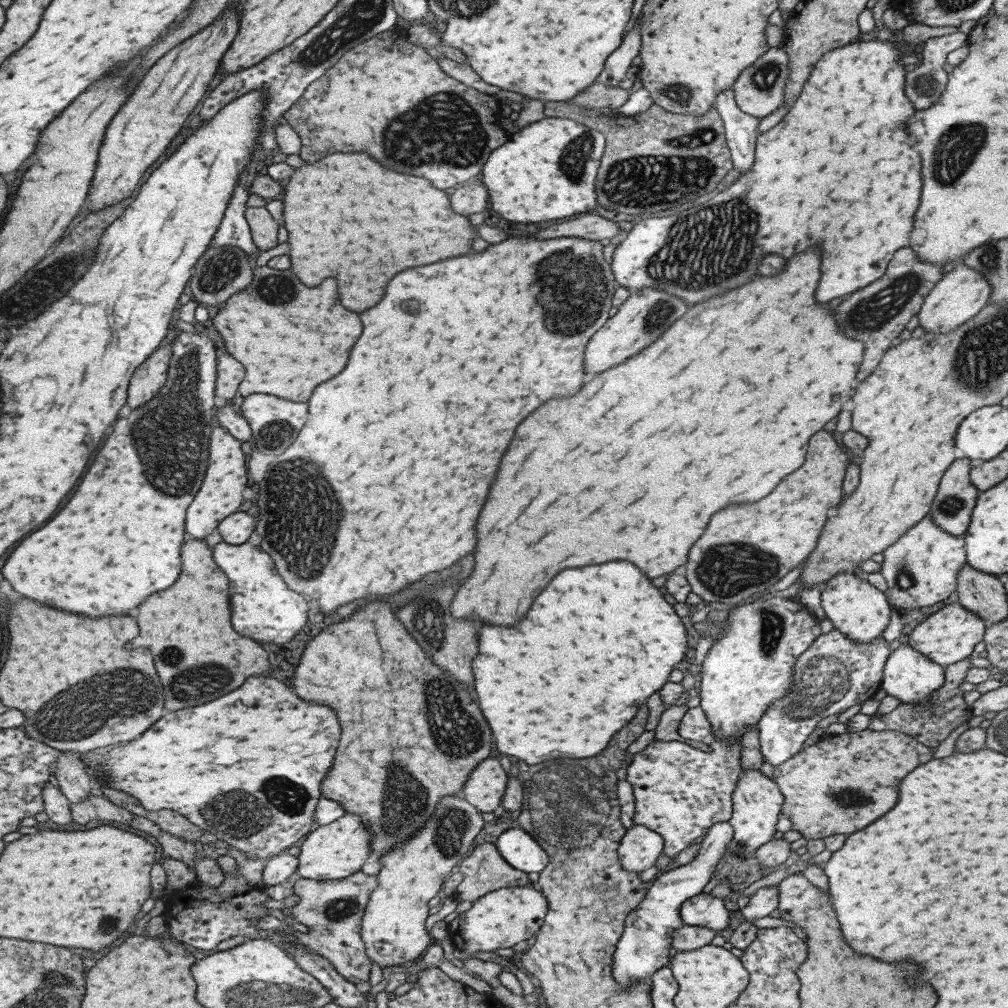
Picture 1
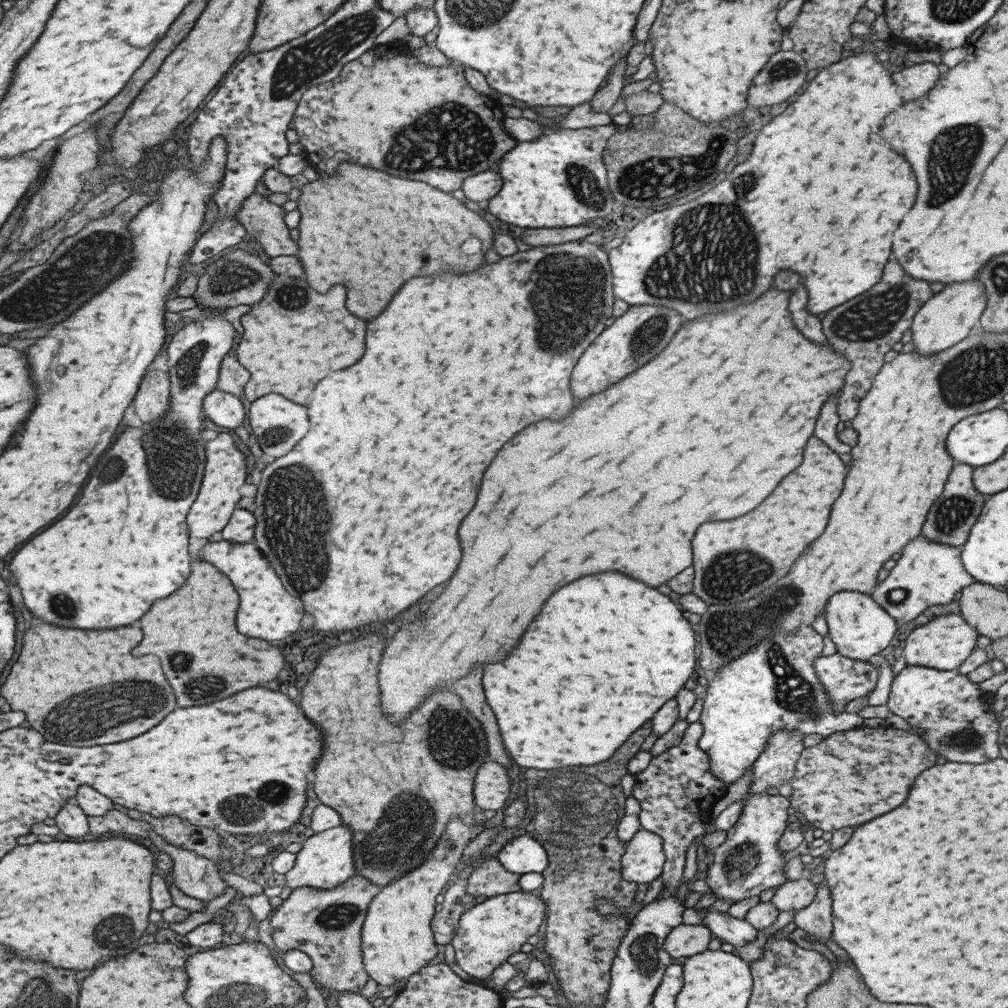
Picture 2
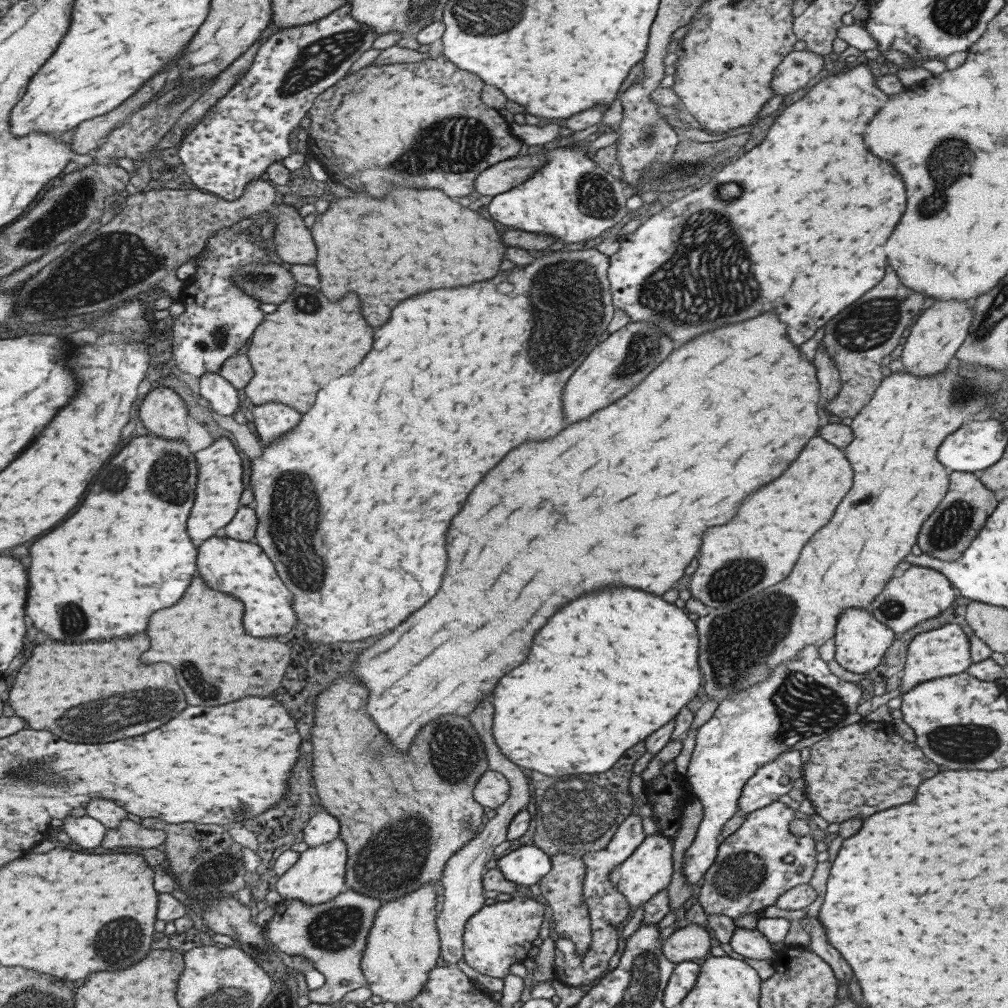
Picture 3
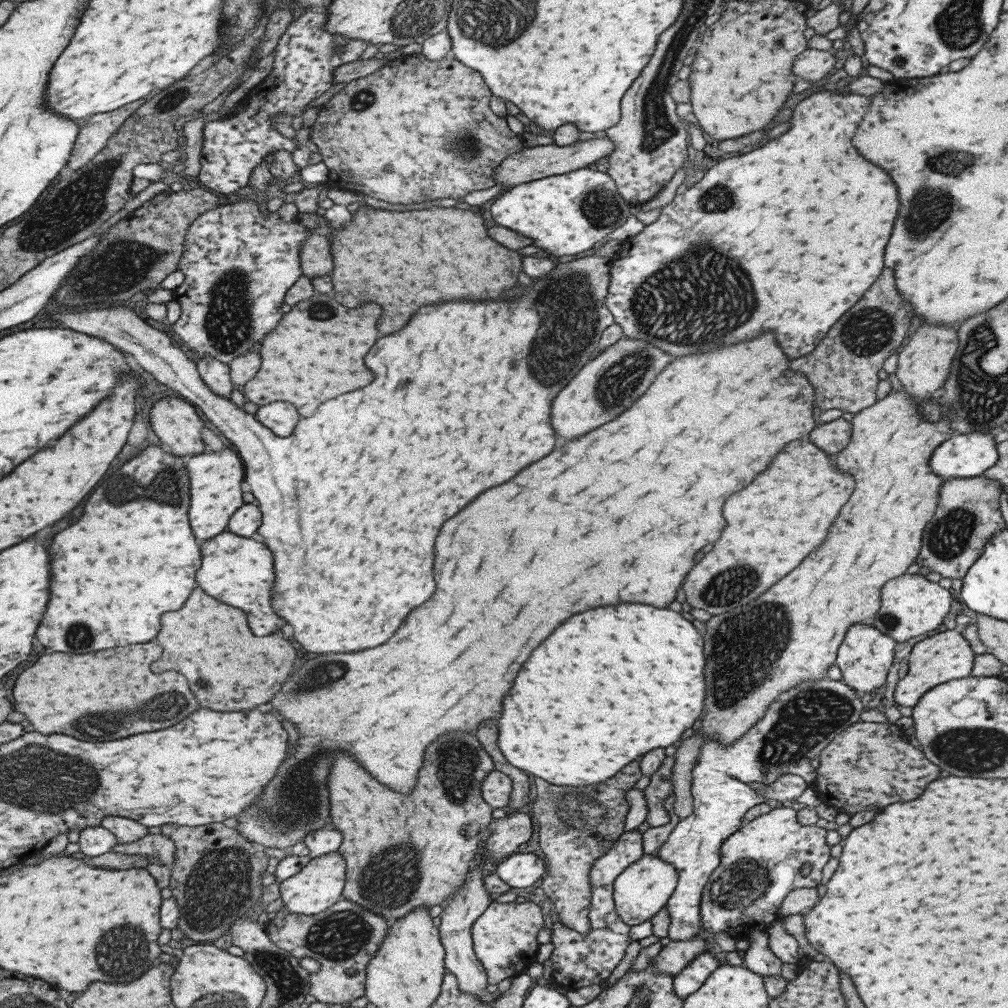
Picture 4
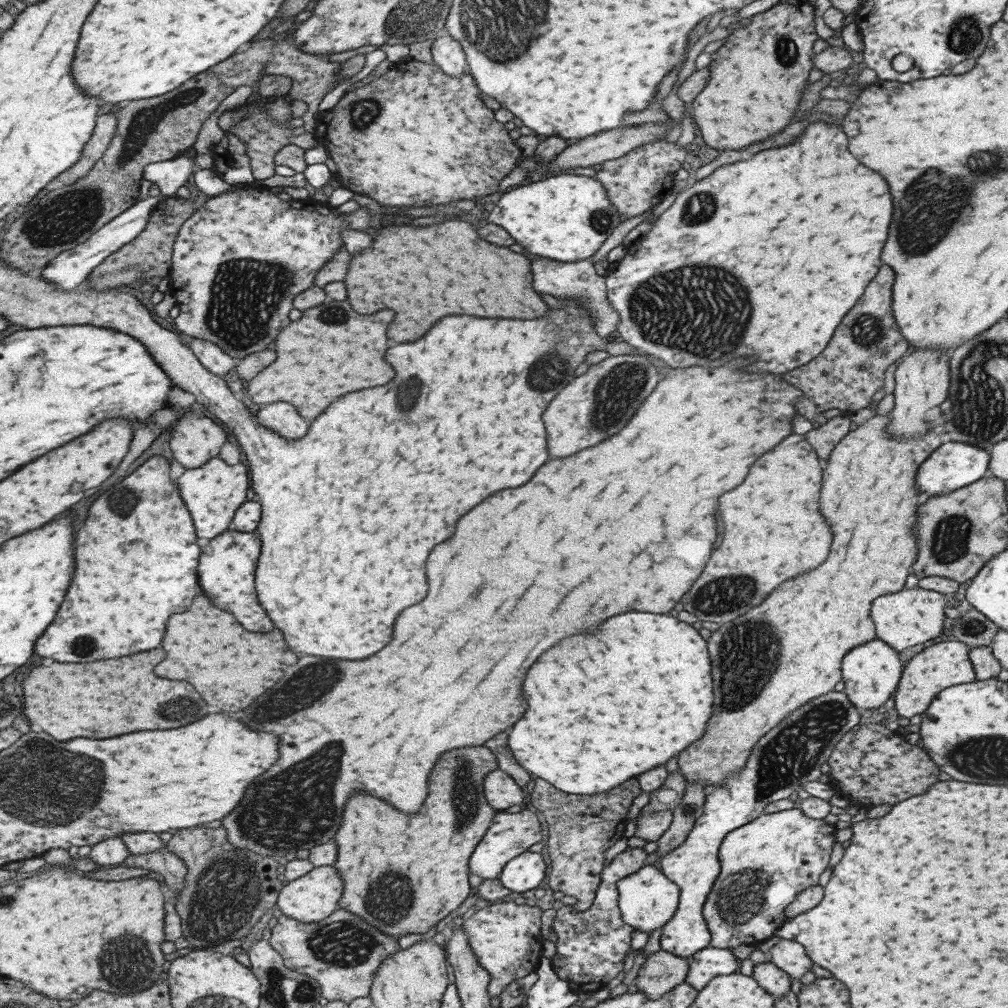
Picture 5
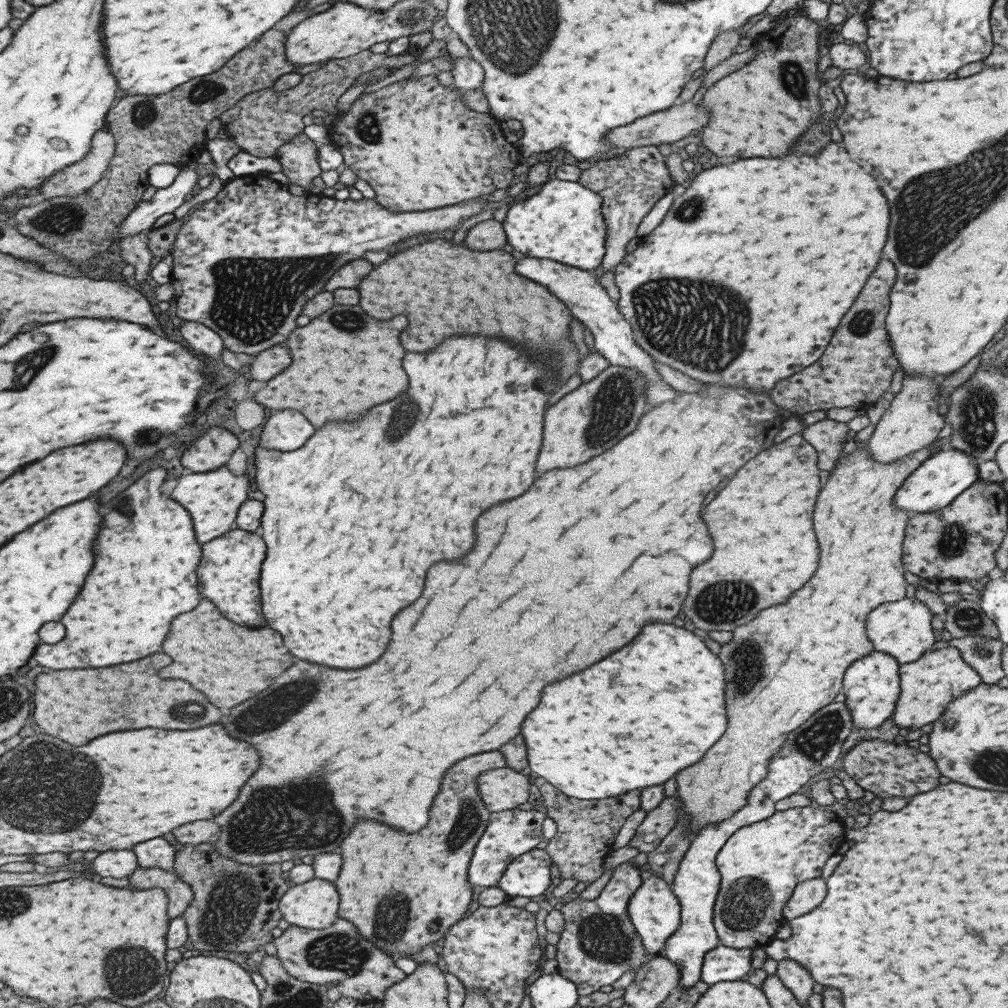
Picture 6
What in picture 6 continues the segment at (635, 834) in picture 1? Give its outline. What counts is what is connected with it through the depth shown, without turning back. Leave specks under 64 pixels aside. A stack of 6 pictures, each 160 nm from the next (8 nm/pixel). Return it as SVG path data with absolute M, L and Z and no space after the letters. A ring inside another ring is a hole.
M651 870L640 874L641 884L629 897L627 914L634 929L642 940L642 946L647 953L656 956L661 953L665 939L678 927L680 919L680 904L677 897L671 892L668 885L661 877Z

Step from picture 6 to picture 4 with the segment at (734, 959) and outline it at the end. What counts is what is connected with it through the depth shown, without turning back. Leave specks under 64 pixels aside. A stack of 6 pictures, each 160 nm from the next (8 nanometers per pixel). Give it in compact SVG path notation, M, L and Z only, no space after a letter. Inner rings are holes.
M707 951L696 956L683 971L672 978L673 995L683 1001L701 987L701 984L707 980L711 972L717 968L719 961Z

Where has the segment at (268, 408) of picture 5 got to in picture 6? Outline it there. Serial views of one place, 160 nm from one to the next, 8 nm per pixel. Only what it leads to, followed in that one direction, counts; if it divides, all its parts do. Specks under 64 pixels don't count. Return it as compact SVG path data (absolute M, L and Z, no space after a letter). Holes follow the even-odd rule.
M276 410L267 415L259 444L268 449L287 452L302 447L315 428L295 410Z

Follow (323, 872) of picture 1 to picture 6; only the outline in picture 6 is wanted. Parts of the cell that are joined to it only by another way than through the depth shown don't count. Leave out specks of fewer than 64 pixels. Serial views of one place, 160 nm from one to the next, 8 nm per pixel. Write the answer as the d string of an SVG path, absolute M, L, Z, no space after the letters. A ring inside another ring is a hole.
M313 877L289 886L278 902L278 909L290 925L321 930L338 919L338 901L334 883Z

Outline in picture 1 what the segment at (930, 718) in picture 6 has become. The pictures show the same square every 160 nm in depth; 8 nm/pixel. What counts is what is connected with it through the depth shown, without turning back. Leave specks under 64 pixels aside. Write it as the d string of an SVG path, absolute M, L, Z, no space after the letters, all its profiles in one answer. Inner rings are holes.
M953 602L942 606L917 625L908 634L907 643L935 664L944 667L973 655L973 646L982 640L984 630L985 622L958 602Z

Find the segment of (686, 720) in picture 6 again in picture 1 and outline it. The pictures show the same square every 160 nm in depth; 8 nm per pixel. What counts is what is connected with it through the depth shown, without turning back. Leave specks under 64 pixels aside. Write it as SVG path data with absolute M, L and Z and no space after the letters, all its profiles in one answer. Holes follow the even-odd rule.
M615 560L615 562L607 562L599 566L587 566L587 568L575 568L575 570L565 568L557 572L551 578L551 582L533 600L533 604L529 606L525 616L519 620L519 624L511 628L489 626L489 624L479 626L477 652L483 656L475 656L471 660L471 672L473 672L477 704L483 712L483 718L487 720L491 728L491 734L495 738L495 748L503 754L523 760L525 764L539 764L539 762L545 762L557 756L559 758L591 758L597 752L601 752L607 746L609 736L613 736L625 722L631 720L631 716L635 716L639 704L631 704L631 702L645 702L649 694L657 692L667 682L665 678L671 672L673 665L677 664L685 654L685 648L687 648L685 631L673 607L663 599L663 595L657 591L657 588L631 562ZM629 632L635 634L635 638L625 638L625 634ZM603 634L609 634L609 636L603 636Z

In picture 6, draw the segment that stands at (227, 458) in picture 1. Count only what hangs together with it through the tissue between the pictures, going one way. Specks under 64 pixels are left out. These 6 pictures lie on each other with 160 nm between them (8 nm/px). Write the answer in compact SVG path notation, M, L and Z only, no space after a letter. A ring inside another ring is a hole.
M227 465L211 472L190 473L179 480L179 486L175 488L173 496L179 500L191 516L195 516L195 528L199 528L199 542L211 542L213 538L223 536L225 532L231 532L238 522L238 513L243 503L249 498L249 478L247 475L235 474Z

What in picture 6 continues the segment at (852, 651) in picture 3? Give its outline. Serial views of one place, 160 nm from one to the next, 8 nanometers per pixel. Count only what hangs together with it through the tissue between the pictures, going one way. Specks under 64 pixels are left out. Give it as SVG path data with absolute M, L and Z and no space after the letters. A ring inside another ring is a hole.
M875 650L847 665L842 676L840 692L844 694L844 703L850 712L853 730L875 728L891 716L900 693L898 665L892 656Z

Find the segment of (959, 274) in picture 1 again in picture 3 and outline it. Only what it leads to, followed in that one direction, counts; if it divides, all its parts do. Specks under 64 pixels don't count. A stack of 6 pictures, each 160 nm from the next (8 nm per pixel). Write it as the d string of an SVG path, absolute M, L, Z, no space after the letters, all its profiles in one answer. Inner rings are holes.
M934 301L929 308L920 312L905 333L906 341L900 353L904 370L916 377L929 376L943 370L966 339L973 319L972 306L965 301Z

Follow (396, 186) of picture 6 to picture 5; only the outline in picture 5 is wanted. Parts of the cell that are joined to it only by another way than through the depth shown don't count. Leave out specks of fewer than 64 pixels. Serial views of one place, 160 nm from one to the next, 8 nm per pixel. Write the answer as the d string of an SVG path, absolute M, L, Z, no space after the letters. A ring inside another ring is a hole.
M411 58L401 59L395 62L383 76L343 93L331 109L319 112L315 117L315 132L312 135L317 144L322 144L327 149L328 157L333 160L336 168L334 178L339 182L340 186L353 193L373 198L379 204L417 206L419 202L423 202L423 204L447 204L447 202L453 202L453 200L474 199L475 196L481 198L497 192L499 181L516 167L522 156L521 150L509 138L508 130L503 127L503 124L495 120L493 111L483 105L481 100L481 92L477 88L476 82L473 82L471 75L447 76L435 64L427 64Z

